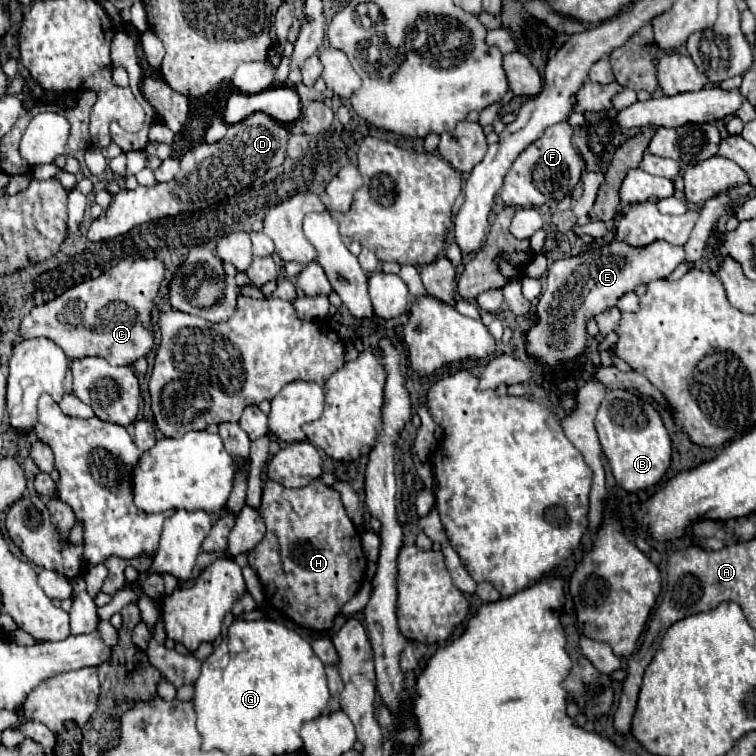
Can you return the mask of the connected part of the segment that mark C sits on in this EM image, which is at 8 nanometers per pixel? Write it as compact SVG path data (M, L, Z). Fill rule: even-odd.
M156 258L122 260L102 276L86 280L66 290L62 296L32 308L20 324L20 334L22 338L44 336L56 342L72 360L100 356L114 366L132 364L136 358L146 356L152 348L152 334L148 326L162 276L164 264Z

